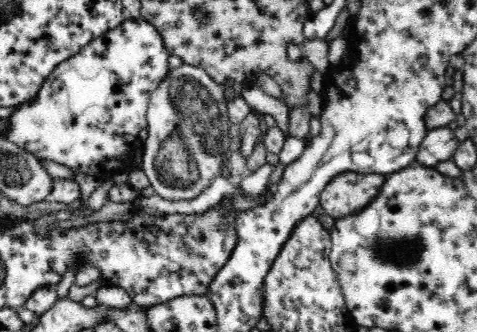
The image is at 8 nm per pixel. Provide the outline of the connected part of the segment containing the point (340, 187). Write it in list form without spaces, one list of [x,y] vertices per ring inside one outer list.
[[[340,173],[325,186],[319,204],[335,220],[348,218],[376,198],[384,180],[386,175],[376,173]]]

